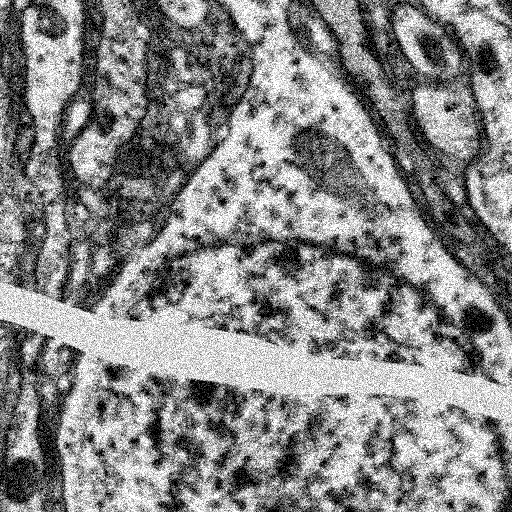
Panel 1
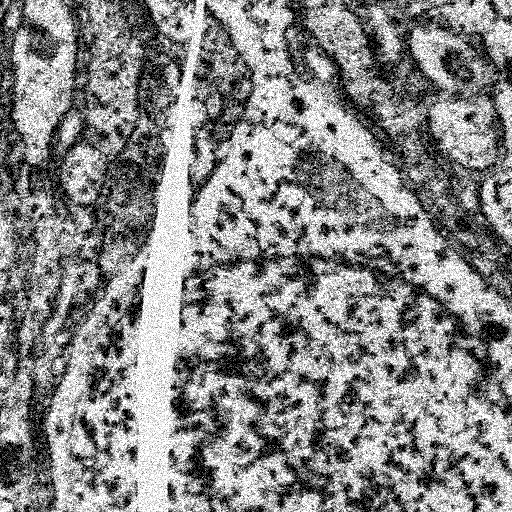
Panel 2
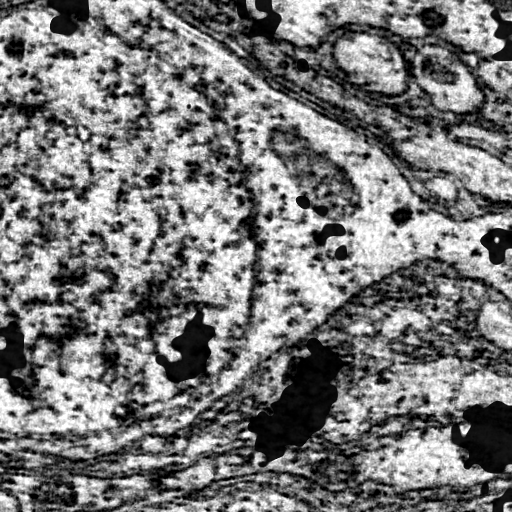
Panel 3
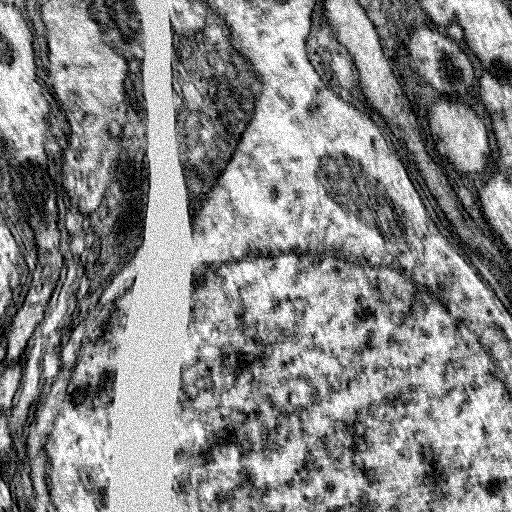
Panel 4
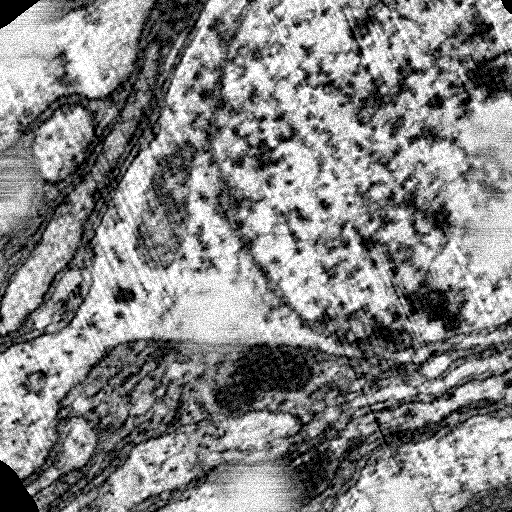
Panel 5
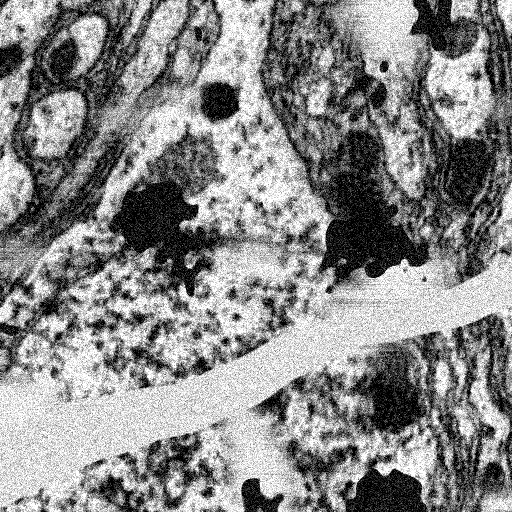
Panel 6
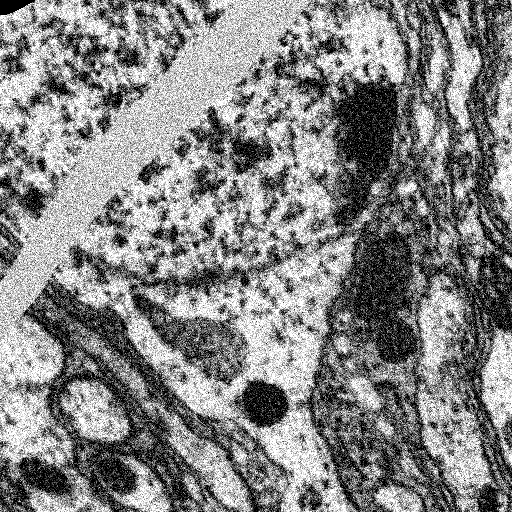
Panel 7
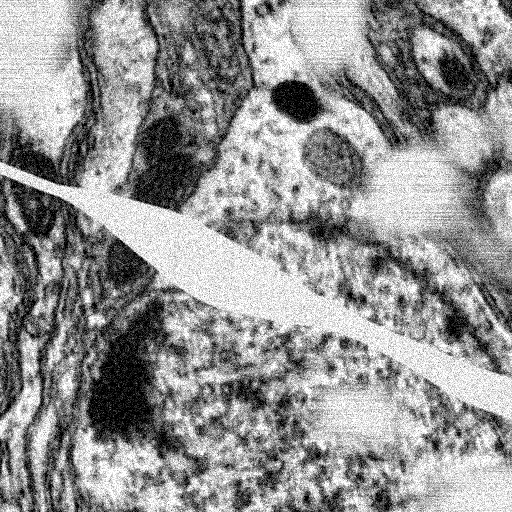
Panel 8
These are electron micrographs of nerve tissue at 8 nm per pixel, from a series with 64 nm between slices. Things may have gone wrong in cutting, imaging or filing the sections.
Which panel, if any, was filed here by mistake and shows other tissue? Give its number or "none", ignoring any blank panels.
none

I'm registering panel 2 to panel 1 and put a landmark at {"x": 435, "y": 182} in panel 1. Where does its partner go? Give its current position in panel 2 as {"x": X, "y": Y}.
{"x": 447, "y": 190}

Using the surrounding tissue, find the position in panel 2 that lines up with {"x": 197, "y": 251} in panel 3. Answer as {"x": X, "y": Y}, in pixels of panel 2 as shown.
{"x": 286, "y": 316}

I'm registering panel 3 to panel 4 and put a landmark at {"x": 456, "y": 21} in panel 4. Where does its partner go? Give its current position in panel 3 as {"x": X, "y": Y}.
{"x": 482, "y": 59}

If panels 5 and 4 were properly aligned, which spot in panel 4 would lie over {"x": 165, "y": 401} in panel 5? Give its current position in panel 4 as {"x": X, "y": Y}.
{"x": 181, "y": 107}

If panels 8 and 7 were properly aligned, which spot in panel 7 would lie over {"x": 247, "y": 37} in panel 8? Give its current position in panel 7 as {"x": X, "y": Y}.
{"x": 327, "y": 455}

